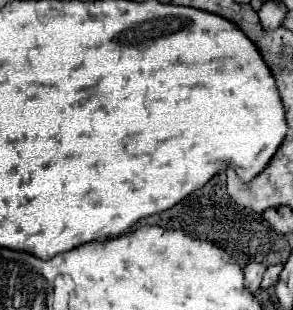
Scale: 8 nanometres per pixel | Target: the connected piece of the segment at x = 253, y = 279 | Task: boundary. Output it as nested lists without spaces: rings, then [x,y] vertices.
[[[248,263],[244,267],[244,275],[246,275],[246,285],[252,293],[256,293],[260,289],[260,283],[262,283],[262,273],[264,273],[264,265],[260,263]]]

